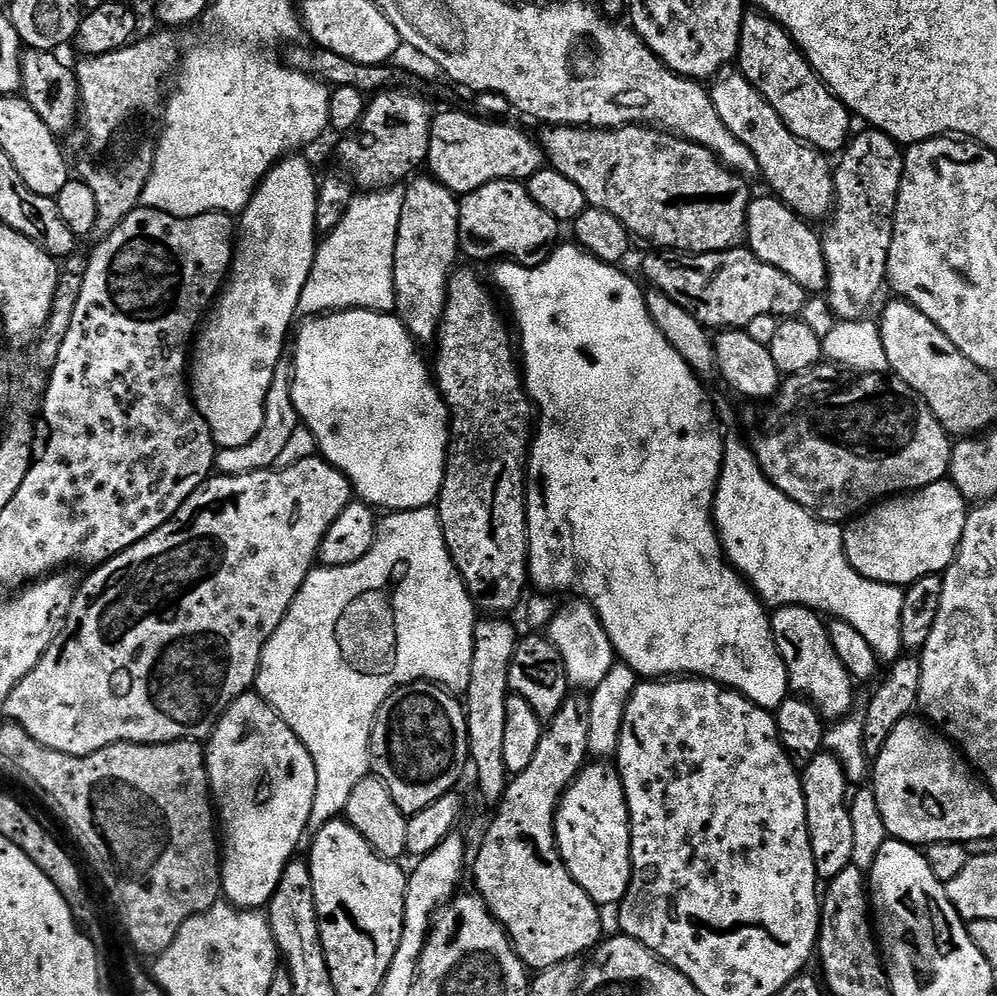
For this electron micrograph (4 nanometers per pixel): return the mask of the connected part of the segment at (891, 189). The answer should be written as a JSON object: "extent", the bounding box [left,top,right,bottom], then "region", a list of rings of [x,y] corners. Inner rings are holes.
{"extent":[822,131,904,320],"region":[[[857,131],[839,153],[840,161],[835,161],[832,174],[834,207],[830,212],[832,225],[822,232],[828,279],[826,299],[833,315],[840,320],[861,319],[867,313],[864,311],[868,303],[879,294],[880,287],[885,287],[892,241],[892,215],[896,212],[896,195],[900,189],[900,179],[904,176],[904,152],[901,145],[891,140],[885,132],[867,131]]]}

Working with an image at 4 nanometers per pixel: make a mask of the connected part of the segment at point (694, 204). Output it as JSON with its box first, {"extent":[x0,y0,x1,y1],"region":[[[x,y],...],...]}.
{"extent":[542,124,749,252],"region":[[[558,124],[548,126],[543,129],[542,147],[547,163],[558,174],[566,174],[570,182],[575,182],[578,190],[586,194],[589,205],[598,210],[606,210],[606,214],[614,214],[622,226],[626,226],[629,237],[633,241],[645,240],[652,244],[656,250],[675,250],[677,252],[724,252],[727,248],[735,248],[745,239],[746,229],[748,227],[748,193],[749,181],[738,172],[733,172],[731,168],[726,168],[720,157],[716,156],[710,150],[706,150],[704,145],[695,144],[689,140],[682,139],[681,136],[674,136],[671,132],[665,132],[655,126],[645,126],[642,124],[626,124],[623,128],[581,128],[570,124]]]}

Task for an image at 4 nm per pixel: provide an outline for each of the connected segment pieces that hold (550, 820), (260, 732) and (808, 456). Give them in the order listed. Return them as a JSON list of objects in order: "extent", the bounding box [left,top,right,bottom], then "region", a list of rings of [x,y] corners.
[{"extent":[470,695,602,970],"region":[[[569,695],[558,714],[547,721],[534,759],[526,770],[509,779],[504,797],[495,809],[496,817],[484,832],[476,861],[470,864],[470,876],[476,879],[475,891],[507,932],[529,970],[583,957],[583,952],[591,953],[602,940],[601,909],[568,873],[556,844],[556,809],[560,798],[590,756],[587,746],[590,704],[587,695]]]},{"extent":[206,690,318,909],"region":[[[249,690],[227,708],[213,728],[206,744],[208,786],[222,825],[222,896],[231,907],[263,909],[270,901],[282,870],[297,855],[296,847],[305,839],[304,831],[314,810],[314,790],[318,790],[318,770],[310,750],[302,746],[298,734],[255,691]]]},{"extent":[754,374,953,525],"region":[[[884,374],[861,375],[859,377],[861,380],[857,384],[852,384],[849,388],[841,387],[835,394],[829,395],[826,400],[828,405],[825,408],[812,408],[809,412],[804,412],[806,410],[797,411],[782,428],[762,435],[764,437],[757,444],[754,444],[754,453],[757,462],[760,463],[760,469],[764,471],[768,481],[774,486],[778,486],[778,490],[782,490],[782,494],[786,494],[794,502],[801,504],[806,511],[817,516],[820,520],[825,520],[831,524],[843,525],[845,522],[861,515],[865,509],[875,505],[881,498],[891,498],[897,494],[915,492],[917,488],[925,488],[934,482],[945,479],[948,474],[953,446],[950,433],[941,428],[940,423],[934,419],[931,412],[921,410],[918,407],[918,397],[910,386],[906,386],[906,382],[895,378],[887,380],[888,378]]]}]

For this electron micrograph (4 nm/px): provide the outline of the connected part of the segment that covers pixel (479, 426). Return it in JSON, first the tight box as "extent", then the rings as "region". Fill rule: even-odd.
{"extent":[434,268,534,614],"region":[[[462,268],[453,271],[448,278],[448,296],[434,341],[434,380],[448,406],[451,436],[438,511],[446,546],[468,587],[472,603],[484,614],[508,614],[520,599],[520,603],[525,599],[524,587],[530,584],[526,461],[530,451],[528,419],[531,416],[533,419],[534,408],[524,390],[522,368],[514,355],[513,337],[511,340],[504,329],[504,320],[492,301],[489,285],[484,285],[470,269]]]}

